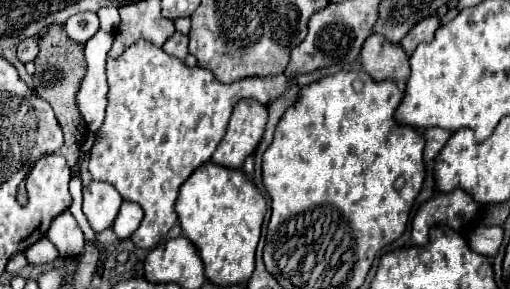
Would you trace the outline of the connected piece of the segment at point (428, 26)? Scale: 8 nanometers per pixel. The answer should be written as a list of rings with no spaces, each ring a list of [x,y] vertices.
[[[436,16],[426,18],[424,22],[418,22],[418,26],[414,26],[414,28],[404,36],[404,40],[400,42],[402,48],[404,48],[404,52],[410,56],[412,50],[414,50],[420,42],[430,42],[430,40],[434,38],[434,32],[436,32],[438,26],[440,26],[440,20],[438,20]]]

